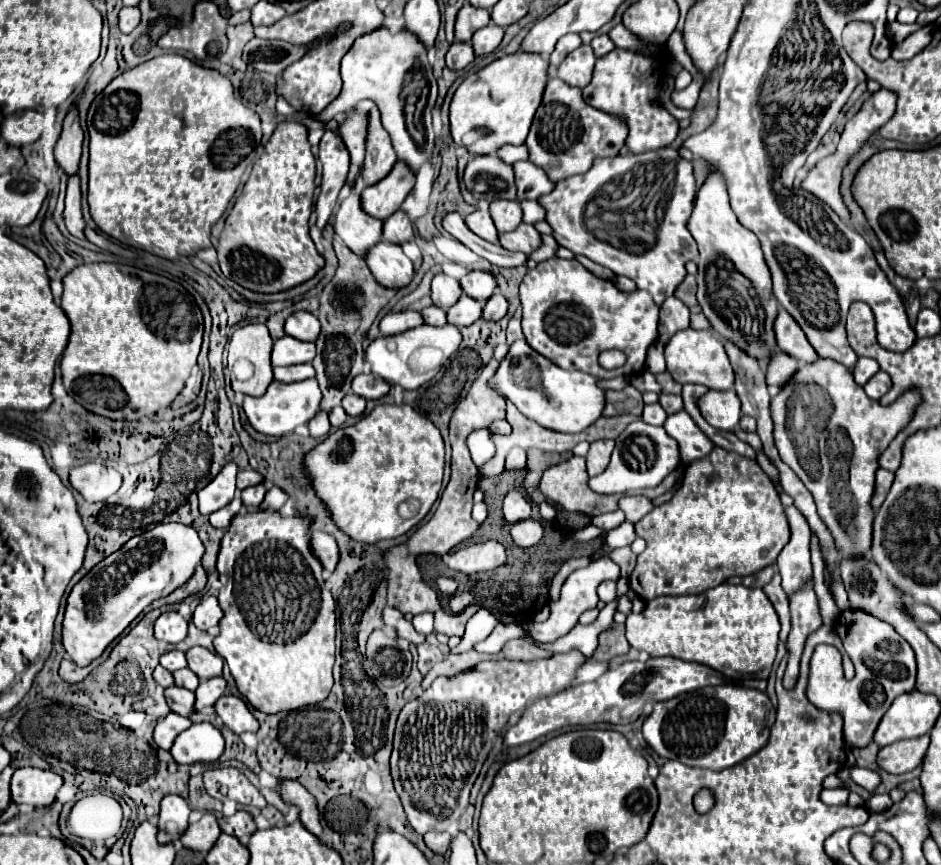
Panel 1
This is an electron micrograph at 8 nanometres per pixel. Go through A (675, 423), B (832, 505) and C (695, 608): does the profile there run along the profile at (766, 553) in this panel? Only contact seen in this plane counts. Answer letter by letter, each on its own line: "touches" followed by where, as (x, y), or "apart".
A: touches (701, 458)
B: apart
C: touches (685, 594)

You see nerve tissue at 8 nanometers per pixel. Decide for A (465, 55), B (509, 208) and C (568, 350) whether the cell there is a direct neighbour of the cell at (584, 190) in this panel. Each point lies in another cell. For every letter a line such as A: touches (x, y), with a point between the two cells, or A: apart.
A: apart
B: apart
C: touches (649, 294)

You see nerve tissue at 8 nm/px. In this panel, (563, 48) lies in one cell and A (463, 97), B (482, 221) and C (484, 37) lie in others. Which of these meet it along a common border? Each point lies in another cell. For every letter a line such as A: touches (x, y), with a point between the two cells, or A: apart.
A: touches (549, 67)
B: apart
C: apart

